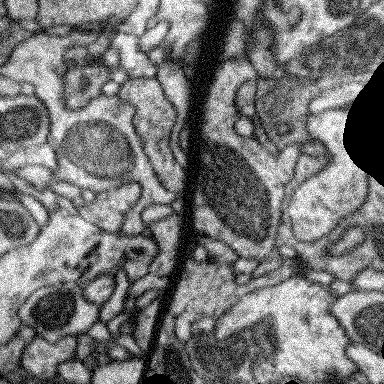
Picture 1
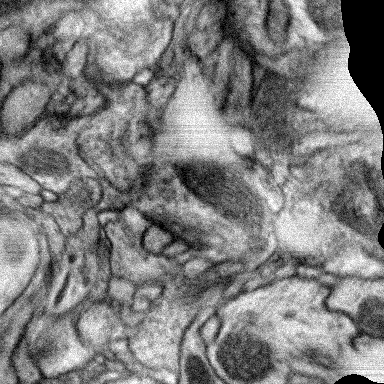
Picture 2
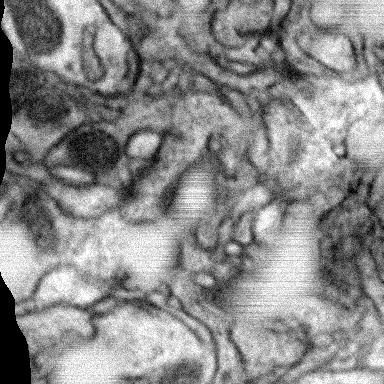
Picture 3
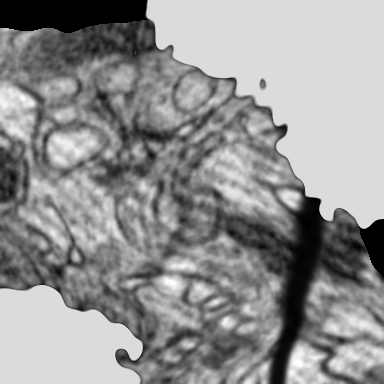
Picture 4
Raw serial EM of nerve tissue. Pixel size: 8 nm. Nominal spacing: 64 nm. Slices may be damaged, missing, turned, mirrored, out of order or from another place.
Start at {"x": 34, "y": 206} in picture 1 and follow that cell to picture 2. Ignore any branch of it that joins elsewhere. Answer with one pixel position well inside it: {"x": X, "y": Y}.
{"x": 37, "y": 281}

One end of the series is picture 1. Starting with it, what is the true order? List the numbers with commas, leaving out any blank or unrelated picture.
1, 2, 4, 3

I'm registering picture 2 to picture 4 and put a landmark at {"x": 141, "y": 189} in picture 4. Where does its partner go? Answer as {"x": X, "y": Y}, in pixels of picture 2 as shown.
{"x": 102, "y": 130}

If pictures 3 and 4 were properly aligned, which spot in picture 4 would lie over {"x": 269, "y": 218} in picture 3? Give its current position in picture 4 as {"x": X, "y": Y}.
{"x": 162, "y": 286}

